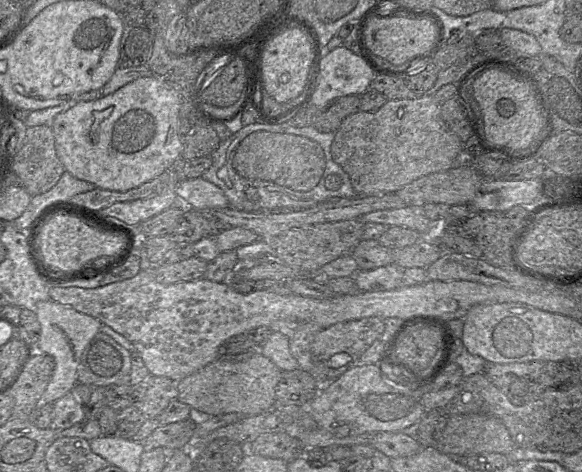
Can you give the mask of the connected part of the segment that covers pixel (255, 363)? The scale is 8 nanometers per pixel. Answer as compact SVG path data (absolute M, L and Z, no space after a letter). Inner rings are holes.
M262 354L242 362L216 359L178 382L178 400L191 409L209 416L225 414L238 414L241 417L256 416L276 406L277 386L282 374L283 371Z

